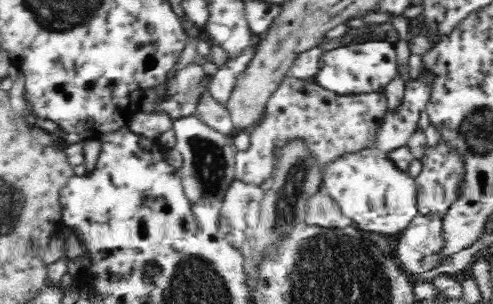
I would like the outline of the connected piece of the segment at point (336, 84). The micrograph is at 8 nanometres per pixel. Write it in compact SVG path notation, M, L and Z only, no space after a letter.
M369 40L324 52L319 71L313 79L326 90L342 96L384 93L384 89L393 81L397 69L394 43Z

